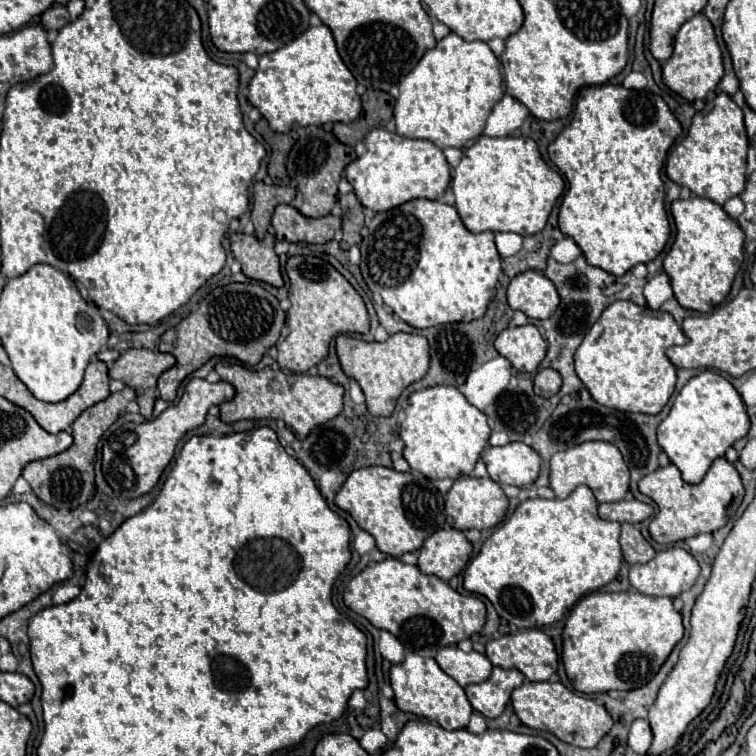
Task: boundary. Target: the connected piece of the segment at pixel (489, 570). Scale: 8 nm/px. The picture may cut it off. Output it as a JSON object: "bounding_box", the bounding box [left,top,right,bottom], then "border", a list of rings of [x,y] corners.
{"bounding_box":[464,485,622,629],"border":[[[580,485],[566,499],[526,499],[510,519],[494,529],[484,541],[482,551],[468,563],[464,571],[464,589],[488,597],[500,619],[510,625],[514,623],[524,629],[552,625],[560,621],[580,597],[604,587],[618,575],[622,567],[618,537],[620,523],[598,517],[598,501],[586,485]]]}

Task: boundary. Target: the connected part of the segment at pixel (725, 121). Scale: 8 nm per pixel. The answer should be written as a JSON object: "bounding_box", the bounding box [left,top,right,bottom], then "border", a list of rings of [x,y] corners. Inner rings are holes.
{"bounding_box":[668,93,748,205],"border":[[[718,93],[702,111],[692,119],[688,135],[680,139],[668,155],[668,177],[688,187],[698,197],[708,197],[714,203],[724,205],[730,197],[740,195],[746,185],[746,155],[748,137],[744,129],[742,109],[732,101],[728,93]]]}

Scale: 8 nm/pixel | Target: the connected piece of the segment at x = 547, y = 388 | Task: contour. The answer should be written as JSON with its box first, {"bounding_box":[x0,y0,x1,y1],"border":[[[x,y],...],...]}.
{"bounding_box":[534,369,562,397],"border":[[[542,369],[536,373],[534,377],[534,391],[540,395],[540,397],[552,397],[560,391],[562,387],[562,377],[556,369]]]}

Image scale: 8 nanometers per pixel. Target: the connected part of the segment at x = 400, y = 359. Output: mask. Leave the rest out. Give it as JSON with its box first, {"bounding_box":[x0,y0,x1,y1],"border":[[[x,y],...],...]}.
{"bounding_box":[336,333,430,417],"border":[[[394,333],[384,343],[362,341],[350,335],[336,337],[336,353],[344,373],[356,379],[366,395],[366,405],[372,415],[388,417],[396,407],[400,393],[414,381],[422,379],[430,367],[430,345],[426,337],[412,333]]]}

